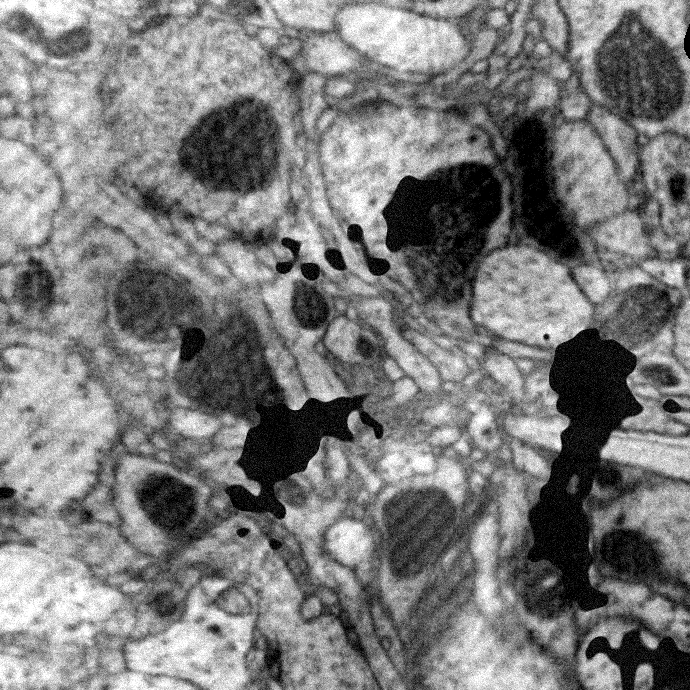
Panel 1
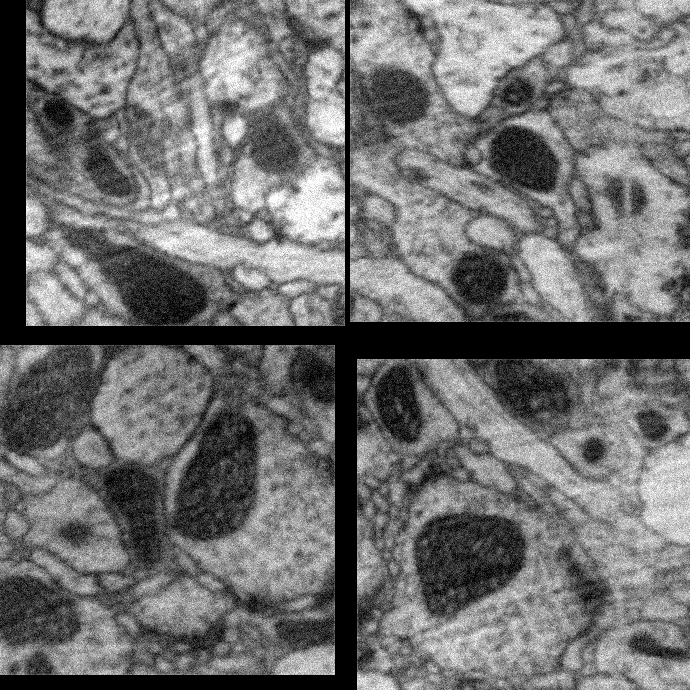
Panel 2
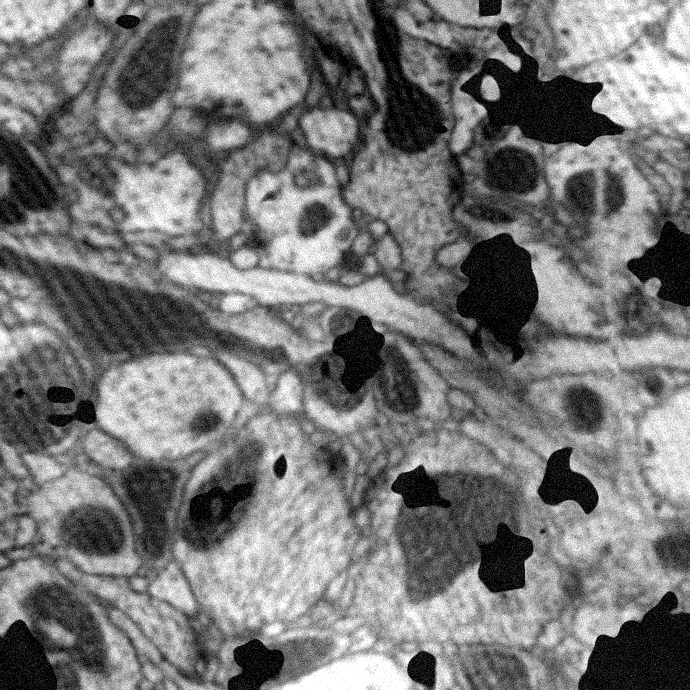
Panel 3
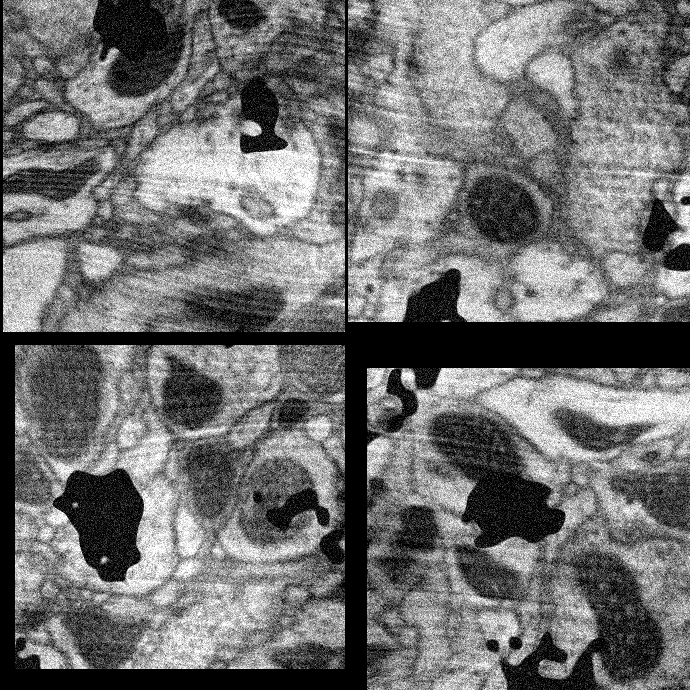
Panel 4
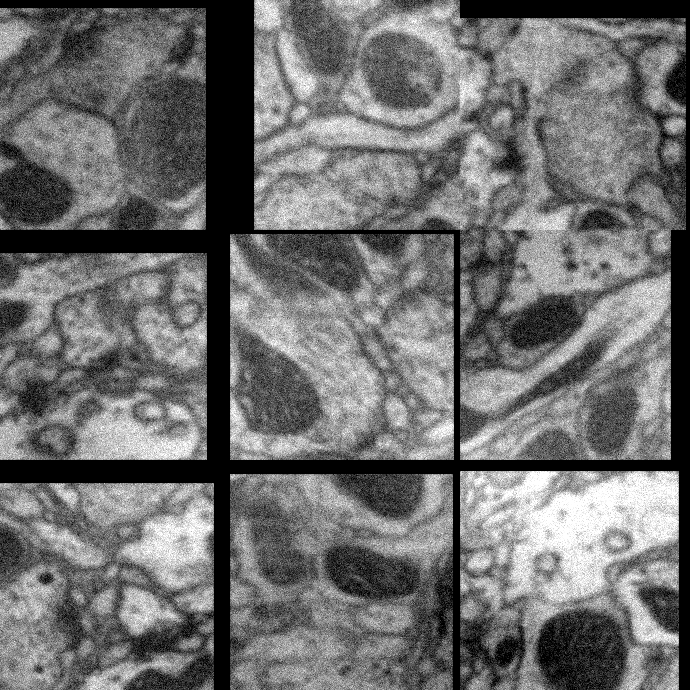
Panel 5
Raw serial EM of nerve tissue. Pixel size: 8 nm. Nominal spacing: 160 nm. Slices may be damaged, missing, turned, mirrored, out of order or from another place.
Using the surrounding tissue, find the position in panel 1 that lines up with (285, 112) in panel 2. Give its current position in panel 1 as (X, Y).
(401, 563)

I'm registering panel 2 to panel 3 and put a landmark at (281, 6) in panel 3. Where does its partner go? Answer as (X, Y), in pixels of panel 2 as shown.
(267, 13)

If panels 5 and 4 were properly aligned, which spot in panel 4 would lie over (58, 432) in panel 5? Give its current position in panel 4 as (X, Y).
(218, 143)

